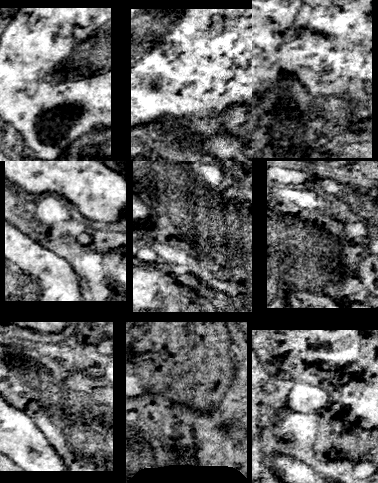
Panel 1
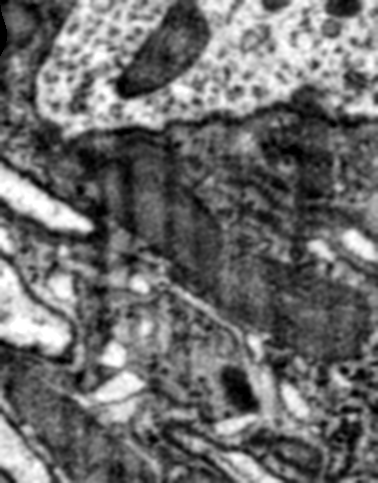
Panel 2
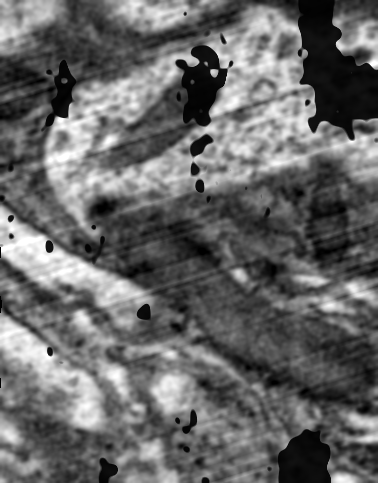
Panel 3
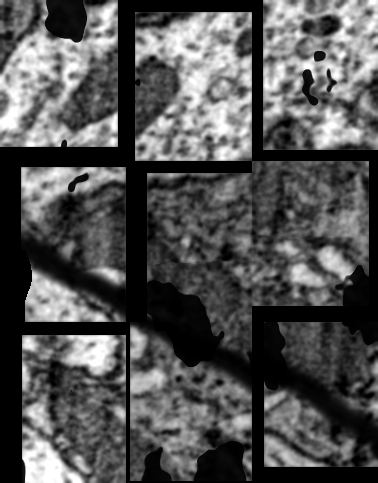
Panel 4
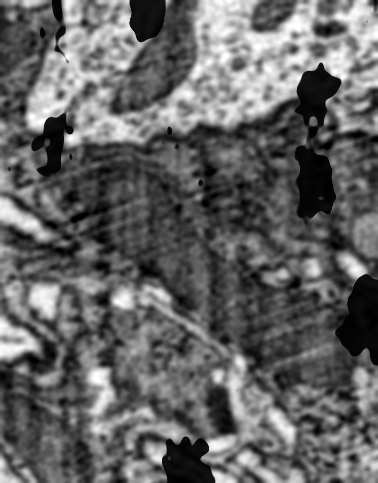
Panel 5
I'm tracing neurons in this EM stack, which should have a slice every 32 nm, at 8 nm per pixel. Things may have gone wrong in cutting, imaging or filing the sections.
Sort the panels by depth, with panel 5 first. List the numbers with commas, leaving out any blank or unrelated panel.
5, 2, 4, 3, 1

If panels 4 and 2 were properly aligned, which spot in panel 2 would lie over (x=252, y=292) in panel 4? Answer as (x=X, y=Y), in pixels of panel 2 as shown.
(x=268, y=266)

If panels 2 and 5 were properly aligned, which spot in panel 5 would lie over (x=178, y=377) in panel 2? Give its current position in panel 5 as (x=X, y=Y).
(x=163, y=397)

